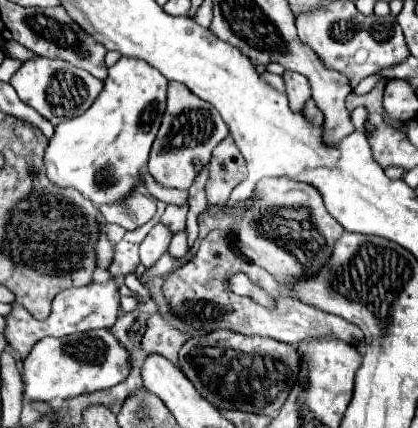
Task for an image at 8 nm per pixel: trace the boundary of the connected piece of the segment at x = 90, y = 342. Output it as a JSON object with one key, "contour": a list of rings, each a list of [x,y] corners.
{"contour":[[[108,329],[76,333],[68,337],[46,337],[38,341],[26,359],[22,359],[24,399],[26,401],[64,401],[82,393],[108,389],[128,375],[128,353],[110,335]]]}

